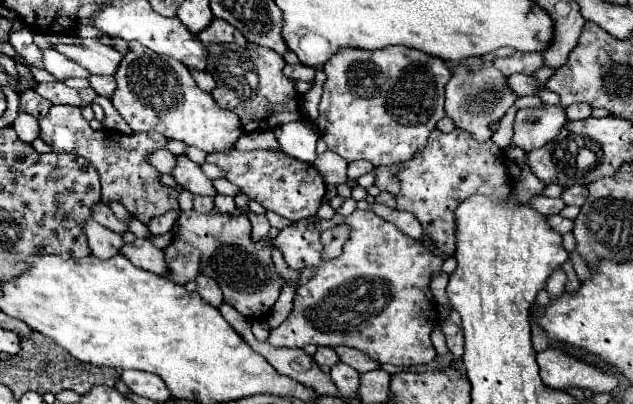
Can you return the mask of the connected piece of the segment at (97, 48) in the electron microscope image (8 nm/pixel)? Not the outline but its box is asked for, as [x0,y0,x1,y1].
[53,39,121,75]

